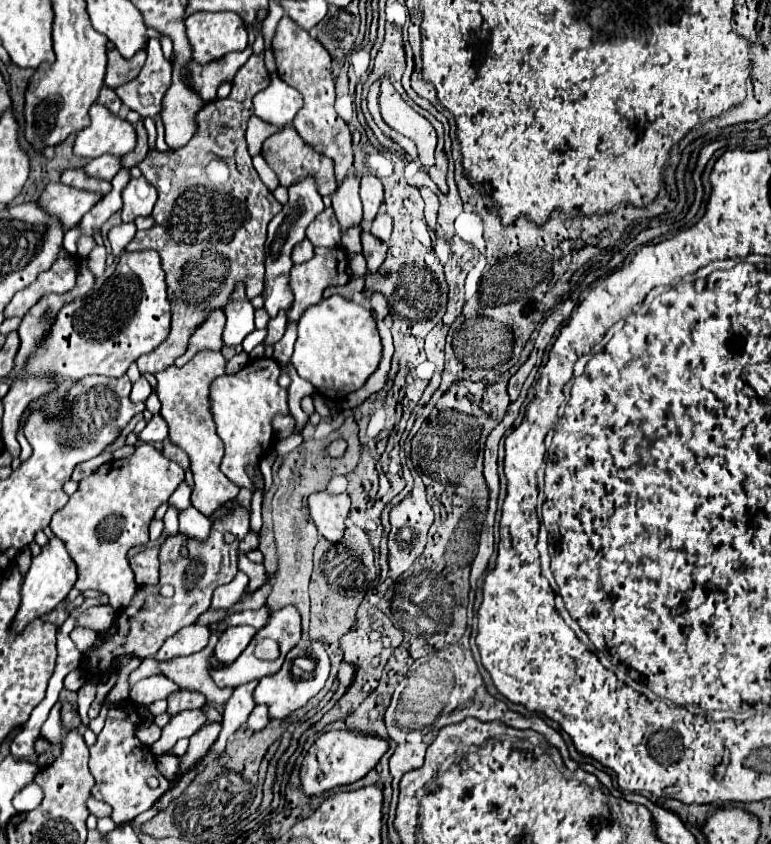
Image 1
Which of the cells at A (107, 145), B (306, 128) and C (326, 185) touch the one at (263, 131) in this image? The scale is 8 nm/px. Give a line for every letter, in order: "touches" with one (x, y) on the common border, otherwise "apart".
A: apart
B: apart
C: touches (264, 141)

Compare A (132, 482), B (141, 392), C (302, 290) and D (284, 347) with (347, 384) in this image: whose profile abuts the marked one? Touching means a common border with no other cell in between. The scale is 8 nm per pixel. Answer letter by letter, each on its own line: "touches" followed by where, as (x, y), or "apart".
A: apart
B: apart
C: touches (308, 307)
D: touches (294, 342)

